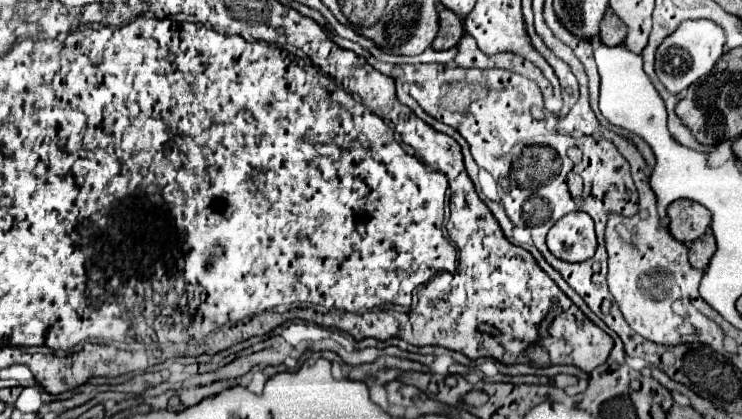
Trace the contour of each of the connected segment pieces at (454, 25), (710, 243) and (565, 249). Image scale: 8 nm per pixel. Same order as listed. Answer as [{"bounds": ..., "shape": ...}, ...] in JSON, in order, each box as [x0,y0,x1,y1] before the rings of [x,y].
[{"bounds":[432,8,464,50],"shape":[[[442,8],[440,10],[440,30],[438,30],[438,36],[432,44],[432,48],[434,50],[448,50],[448,48],[456,46],[462,36],[464,36],[462,20],[458,16],[454,16],[452,10]]]},{"bounds":[690,230,716,270],"shape":[[[706,230],[698,240],[694,240],[690,244],[690,264],[694,268],[704,270],[708,266],[710,258],[714,256],[714,250],[716,250],[714,234],[712,234],[712,230]]]},{"bounds":[546,212,598,262],"shape":[[[570,212],[550,228],[546,244],[560,260],[584,262],[596,254],[598,246],[594,220],[584,212]]]}]

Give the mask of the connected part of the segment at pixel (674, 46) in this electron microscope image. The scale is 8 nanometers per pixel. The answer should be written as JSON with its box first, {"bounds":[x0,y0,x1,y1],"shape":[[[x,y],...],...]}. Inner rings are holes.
{"bounds":[656,20,726,94],"shape":[[[686,20],[686,22],[682,22],[676,28],[676,32],[672,32],[658,46],[656,74],[658,74],[660,82],[666,86],[668,92],[680,94],[692,82],[696,82],[700,76],[706,76],[714,68],[714,64],[718,62],[718,58],[724,52],[724,44],[726,44],[726,34],[716,22],[710,22],[710,20]]]}

